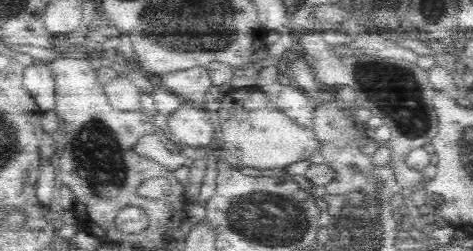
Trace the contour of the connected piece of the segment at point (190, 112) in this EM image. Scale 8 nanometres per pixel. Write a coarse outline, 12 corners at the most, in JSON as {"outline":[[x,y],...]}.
{"outline":[[185,102],[167,116],[179,147],[211,147],[218,126]]}

